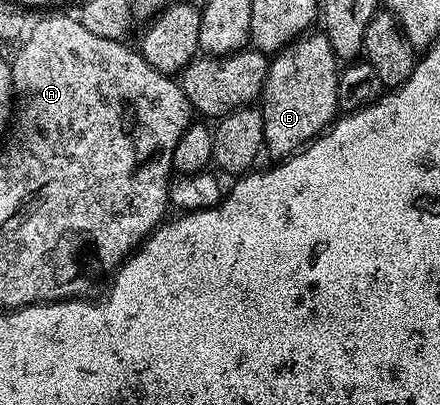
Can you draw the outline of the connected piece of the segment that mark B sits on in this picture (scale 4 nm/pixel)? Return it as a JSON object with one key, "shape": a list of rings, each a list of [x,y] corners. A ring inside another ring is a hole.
{"shape":[[[313,30],[308,34],[297,37],[296,40],[292,40],[287,48],[281,49],[270,59],[269,69],[267,70],[267,78],[265,79],[265,85],[261,91],[259,97],[259,107],[261,109],[261,117],[263,118],[263,134],[265,135],[265,148],[271,155],[277,156],[273,158],[288,158],[295,152],[301,151],[307,144],[312,144],[322,132],[328,129],[329,125],[337,119],[339,115],[339,109],[337,106],[337,77],[339,75],[339,57],[331,50],[331,42],[325,37],[324,31]]]}

